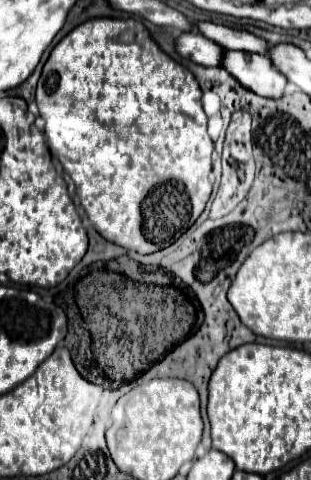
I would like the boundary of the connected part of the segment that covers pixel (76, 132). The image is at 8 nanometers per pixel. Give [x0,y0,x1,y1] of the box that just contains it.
[37,18,213,254]

